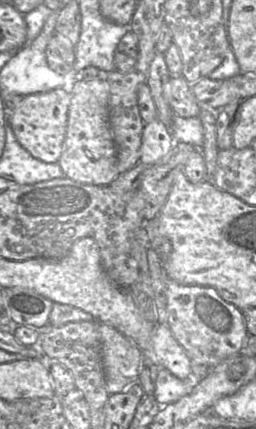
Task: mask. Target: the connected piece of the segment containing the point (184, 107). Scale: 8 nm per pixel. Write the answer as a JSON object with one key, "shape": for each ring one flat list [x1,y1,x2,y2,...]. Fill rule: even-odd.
{"shape":[[183,76,171,77,163,86,163,96,175,115,198,117,201,104,192,92,192,85]]}

